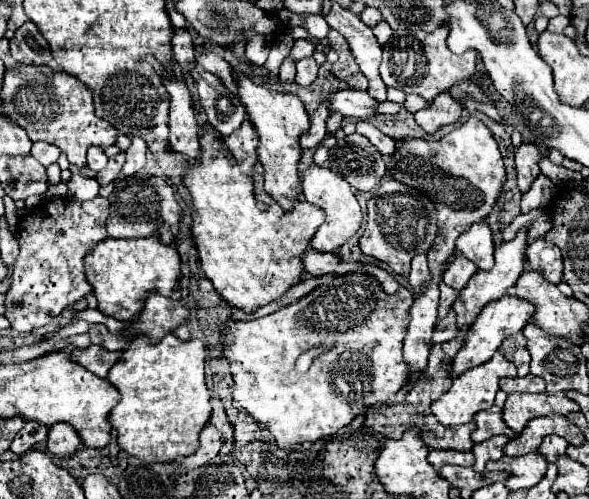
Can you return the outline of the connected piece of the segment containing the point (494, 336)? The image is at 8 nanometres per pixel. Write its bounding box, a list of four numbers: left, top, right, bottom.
[448,295,534,377]

